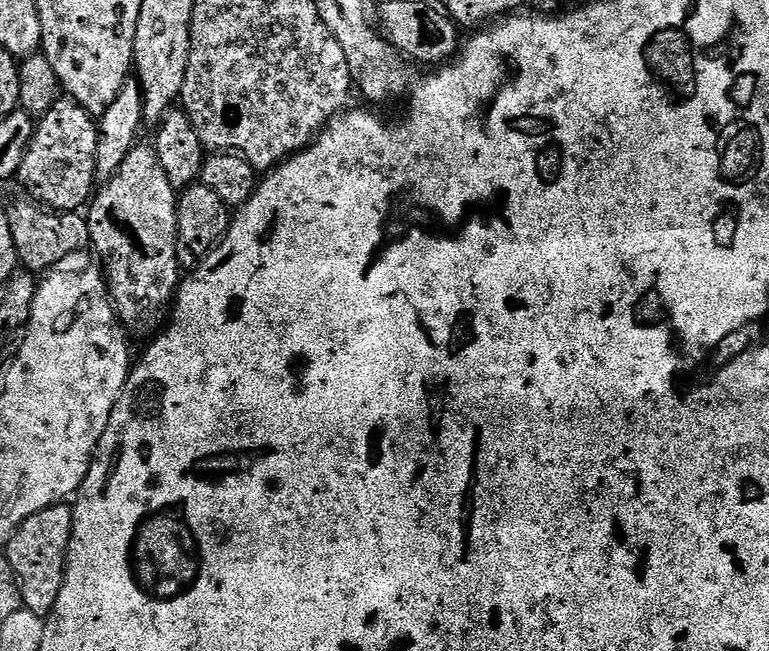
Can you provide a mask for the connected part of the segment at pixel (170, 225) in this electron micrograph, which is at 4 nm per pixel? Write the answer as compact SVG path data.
M137 143L130 154L126 154L126 162L122 162L114 178L103 181L102 187L87 205L86 219L90 241L96 244L104 259L102 271L108 282L108 294L116 306L116 315L133 337L152 338L169 319L170 309L176 299L176 289L182 279L182 265L176 249L178 192L170 186L170 178L166 178L166 170L162 170L162 162L156 157L155 147L151 143L144 143Z

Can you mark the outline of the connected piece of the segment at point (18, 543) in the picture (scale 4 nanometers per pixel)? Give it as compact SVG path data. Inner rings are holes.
M67 503L55 504L20 524L20 528L8 539L6 555L13 567L17 582L20 584L24 608L34 614L46 618L54 610L54 602L58 602L58 594L62 590L64 571L68 565L68 547L72 537L72 508Z

